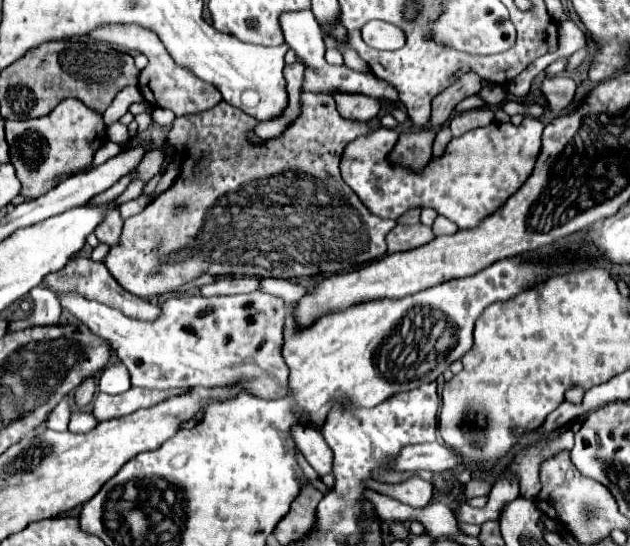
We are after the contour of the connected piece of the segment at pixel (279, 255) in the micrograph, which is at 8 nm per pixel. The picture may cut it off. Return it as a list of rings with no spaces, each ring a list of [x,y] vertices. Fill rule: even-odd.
[[[302,92],[302,114],[286,126],[286,130],[262,144],[252,144],[246,134],[256,128],[256,120],[230,106],[218,102],[214,108],[176,118],[168,142],[184,146],[178,180],[152,200],[138,216],[124,222],[118,246],[112,246],[104,258],[114,280],[140,298],[156,296],[178,288],[202,274],[210,276],[258,276],[258,278],[300,278],[316,274],[348,272],[386,254],[386,234],[396,226],[394,220],[382,220],[368,212],[356,194],[340,178],[338,162],[348,142],[370,132],[364,122],[348,122],[340,118],[334,98],[328,94]],[[296,172],[306,176],[304,182],[274,182],[276,176]],[[184,204],[186,210],[174,216],[174,206]]]

